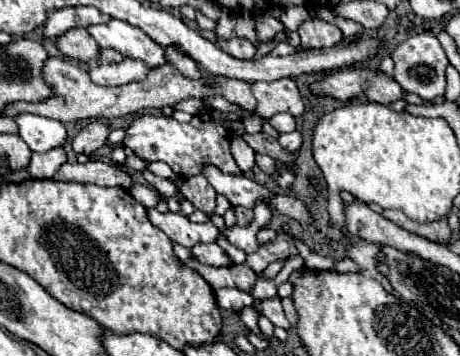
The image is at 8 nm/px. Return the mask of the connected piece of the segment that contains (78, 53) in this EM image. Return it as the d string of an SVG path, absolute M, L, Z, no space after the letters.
M83 27L65 31L63 35L55 37L53 41L63 55L67 55L75 61L91 61L97 57L97 51L99 51L99 45L95 45L95 39Z

